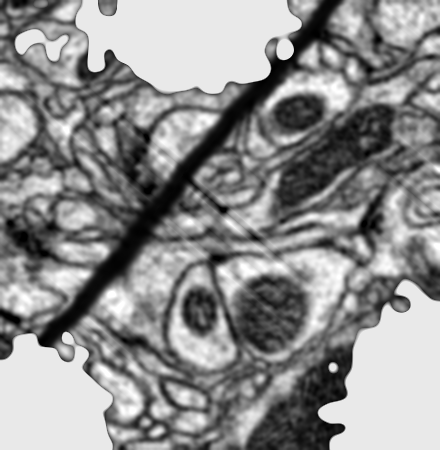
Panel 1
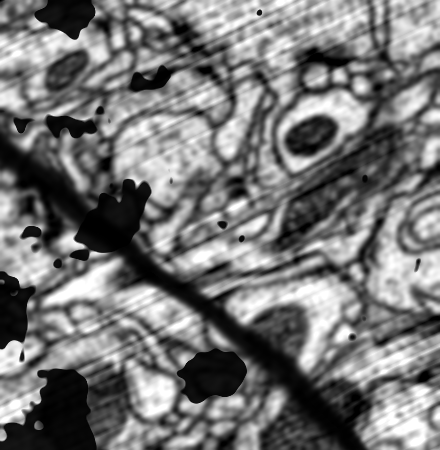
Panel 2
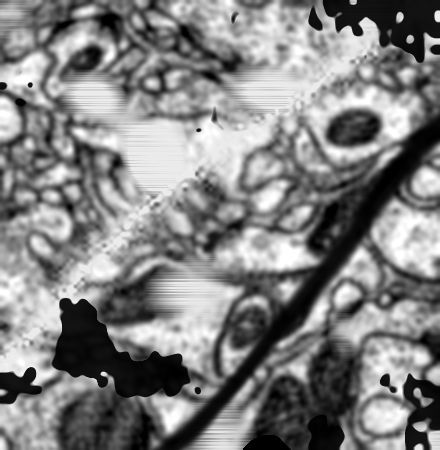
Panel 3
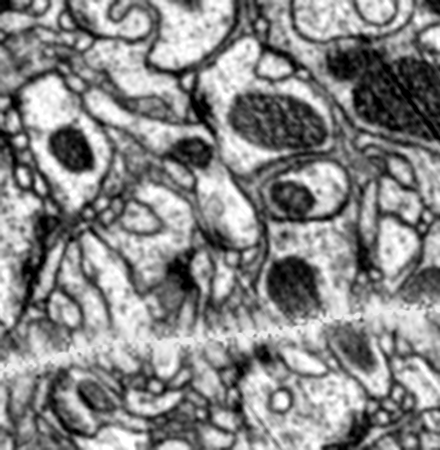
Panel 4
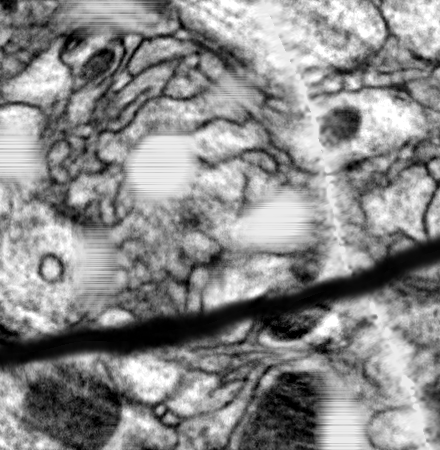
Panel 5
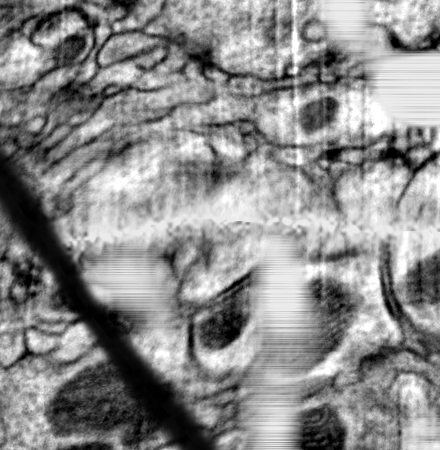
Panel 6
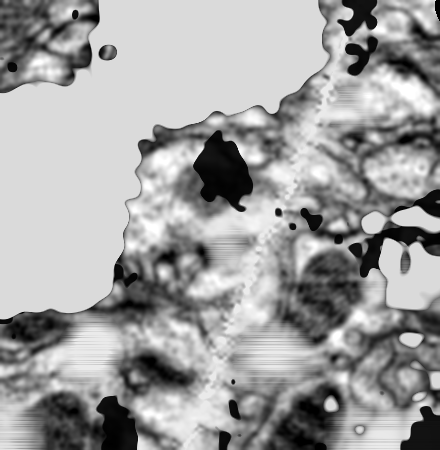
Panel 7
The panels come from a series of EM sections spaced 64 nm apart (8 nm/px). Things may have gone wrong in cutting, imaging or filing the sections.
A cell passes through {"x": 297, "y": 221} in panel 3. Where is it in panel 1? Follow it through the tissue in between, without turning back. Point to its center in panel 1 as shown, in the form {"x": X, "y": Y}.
{"x": 237, "y": 199}

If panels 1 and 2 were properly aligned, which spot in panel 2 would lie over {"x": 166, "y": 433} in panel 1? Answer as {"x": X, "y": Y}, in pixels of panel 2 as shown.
{"x": 193, "y": 425}

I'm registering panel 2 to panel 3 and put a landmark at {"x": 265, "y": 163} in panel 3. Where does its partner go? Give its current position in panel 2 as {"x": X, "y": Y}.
{"x": 232, "y": 176}

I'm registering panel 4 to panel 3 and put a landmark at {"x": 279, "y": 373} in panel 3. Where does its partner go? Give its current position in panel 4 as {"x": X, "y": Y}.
{"x": 354, "y": 119}

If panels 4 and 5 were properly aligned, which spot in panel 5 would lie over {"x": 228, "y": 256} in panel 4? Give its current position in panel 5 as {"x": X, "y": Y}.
{"x": 197, "y": 271}

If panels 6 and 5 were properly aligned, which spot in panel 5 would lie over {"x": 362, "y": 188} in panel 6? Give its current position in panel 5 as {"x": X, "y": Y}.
{"x": 389, "y": 197}

